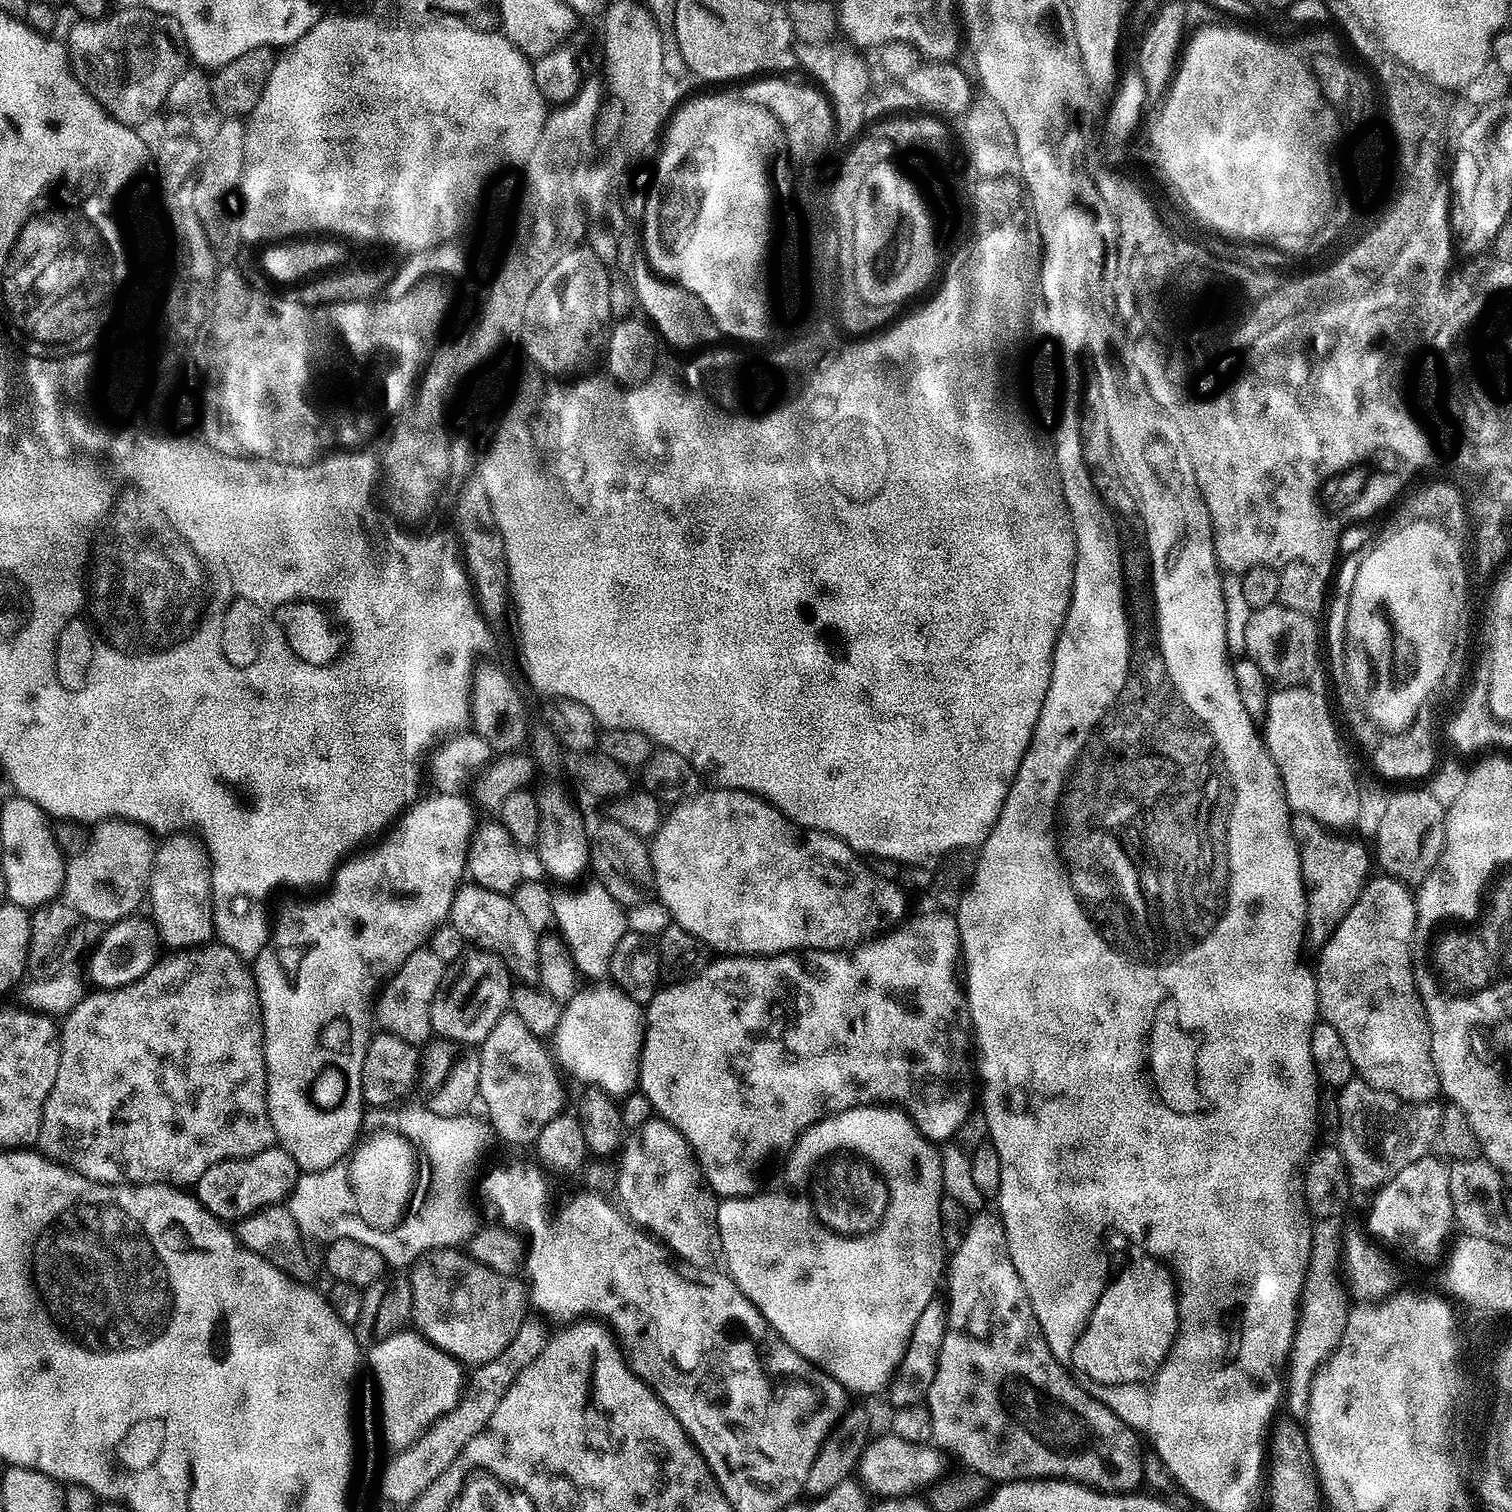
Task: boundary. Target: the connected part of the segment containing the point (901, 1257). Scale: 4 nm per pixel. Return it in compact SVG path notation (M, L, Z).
M865 1106L851 1108L845 1112L836 1112L826 1116L805 1128L800 1139L787 1153L784 1164L784 1177L773 1192L757 1191L751 1196L724 1198L716 1205L716 1221L720 1231L720 1250L725 1260L726 1271L733 1282L754 1302L754 1306L766 1318L766 1322L783 1340L802 1358L821 1368L827 1376L832 1376L849 1393L861 1392L868 1396L871 1392L883 1393L887 1389L896 1367L906 1354L906 1346L914 1334L914 1325L918 1322L922 1310L926 1310L930 1301L937 1299L936 1287L941 1287L946 1272L946 1249L940 1225L940 1200L944 1197L942 1186L942 1162L940 1148L927 1140L916 1129L916 1123L908 1113L896 1106Z

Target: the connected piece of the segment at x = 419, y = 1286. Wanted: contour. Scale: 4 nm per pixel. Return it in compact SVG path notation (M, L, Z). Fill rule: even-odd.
M456 1248L425 1252L410 1268L413 1329L467 1367L492 1361L510 1344L528 1310L528 1290L516 1276L502 1275Z

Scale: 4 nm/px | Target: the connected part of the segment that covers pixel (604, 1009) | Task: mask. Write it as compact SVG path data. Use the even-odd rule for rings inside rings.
M589 984L589 988L577 990L560 1010L560 1020L550 1033L551 1055L565 1073L568 1071L574 1079L581 1080L581 1085L600 1088L613 1098L628 1096L637 1091L640 1078L644 1012L618 985Z

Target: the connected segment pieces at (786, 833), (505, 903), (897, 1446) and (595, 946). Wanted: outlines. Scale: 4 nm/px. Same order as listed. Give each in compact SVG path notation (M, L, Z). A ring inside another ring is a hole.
M711 787L705 792L694 793L695 791L693 791L675 801L669 807L672 808L669 812L667 809L660 825L656 827L656 832L650 837L650 857L655 895L666 906L668 913L672 915L672 923L682 926L682 930L690 930L690 934L694 934L694 938L707 944L713 953L729 956L776 956L780 952L794 952L809 948L834 952L847 949L849 946L879 933L885 926L895 925L905 919L905 889L895 879L887 880L871 872L867 863L849 844L844 844L838 838L825 832L815 832L813 828L801 828L800 825L792 823L775 806L760 799L759 796L740 792L737 788Z
M471 882L464 883L461 883L452 893L452 905L448 910L451 927L456 928L460 937L467 943L469 940L472 943L469 945L475 946L477 949L494 952L501 958L513 956L514 959L531 965L538 936L528 925L526 918L522 918L518 906L514 906L511 895L486 890Z
M885 1434L877 1440L875 1437L860 1455L858 1480L876 1498L914 1496L931 1489L932 1485L944 1479L949 1471L948 1464L944 1460L947 1460L945 1453L931 1442L914 1444L906 1442L906 1438Z
M589 882L581 892L574 892L566 896L557 895L552 902L552 914L554 917L555 927L560 927L559 935L562 937L564 944L567 946L576 964L577 973L581 977L592 976L588 978L604 978L608 976L608 967L610 958L617 955L620 939L626 936L626 925L624 923L625 909L617 900L610 898L601 884Z

